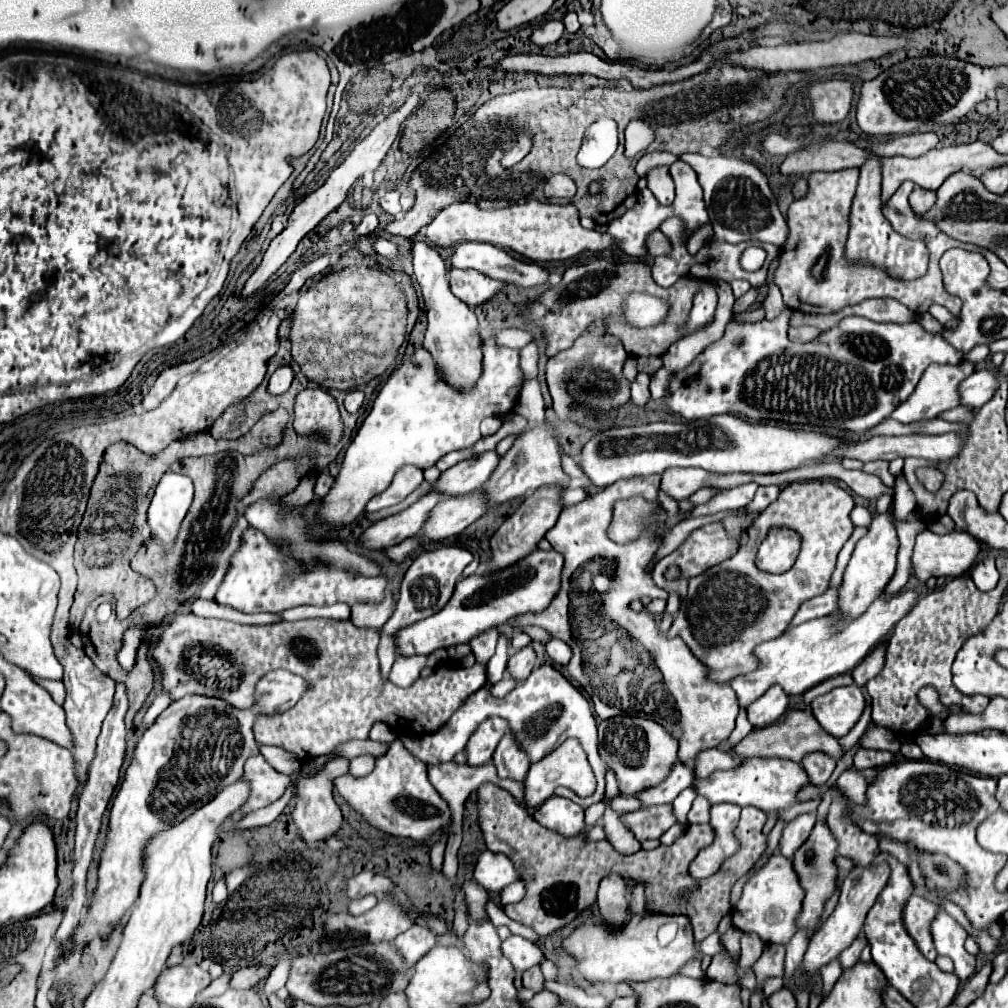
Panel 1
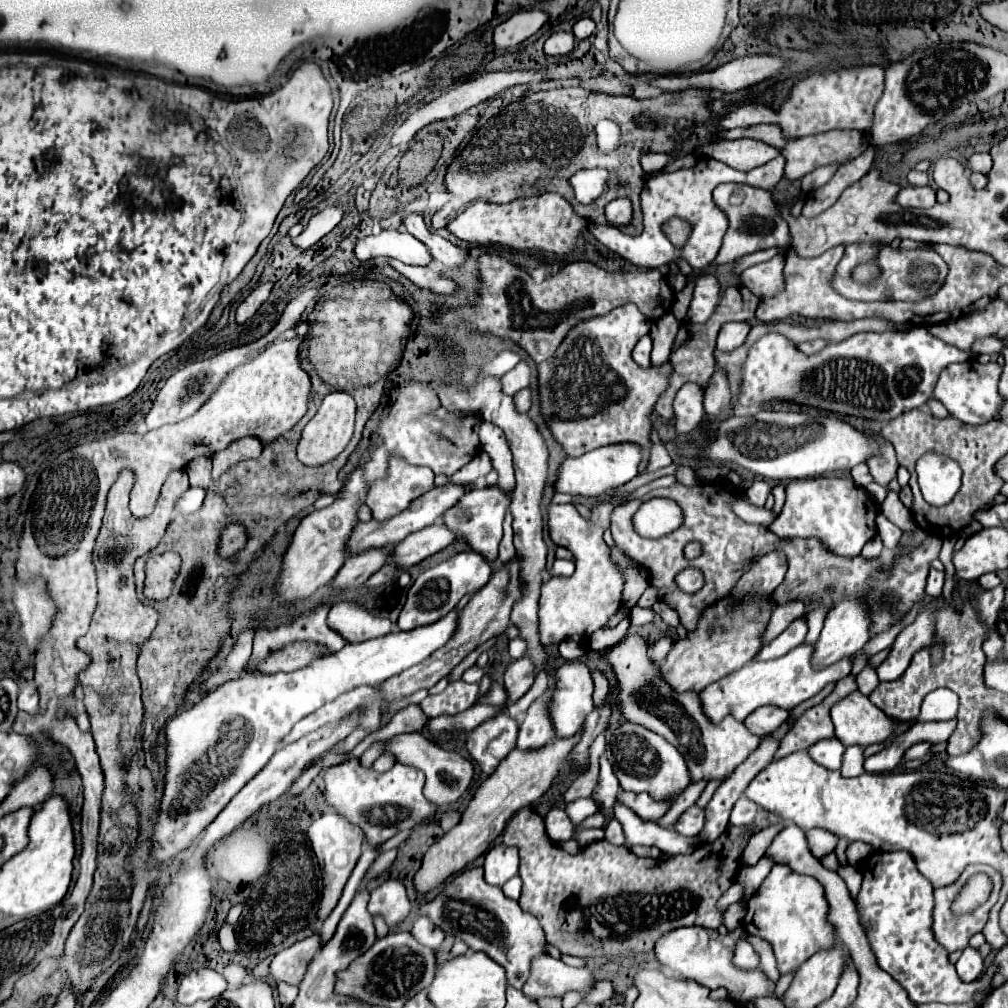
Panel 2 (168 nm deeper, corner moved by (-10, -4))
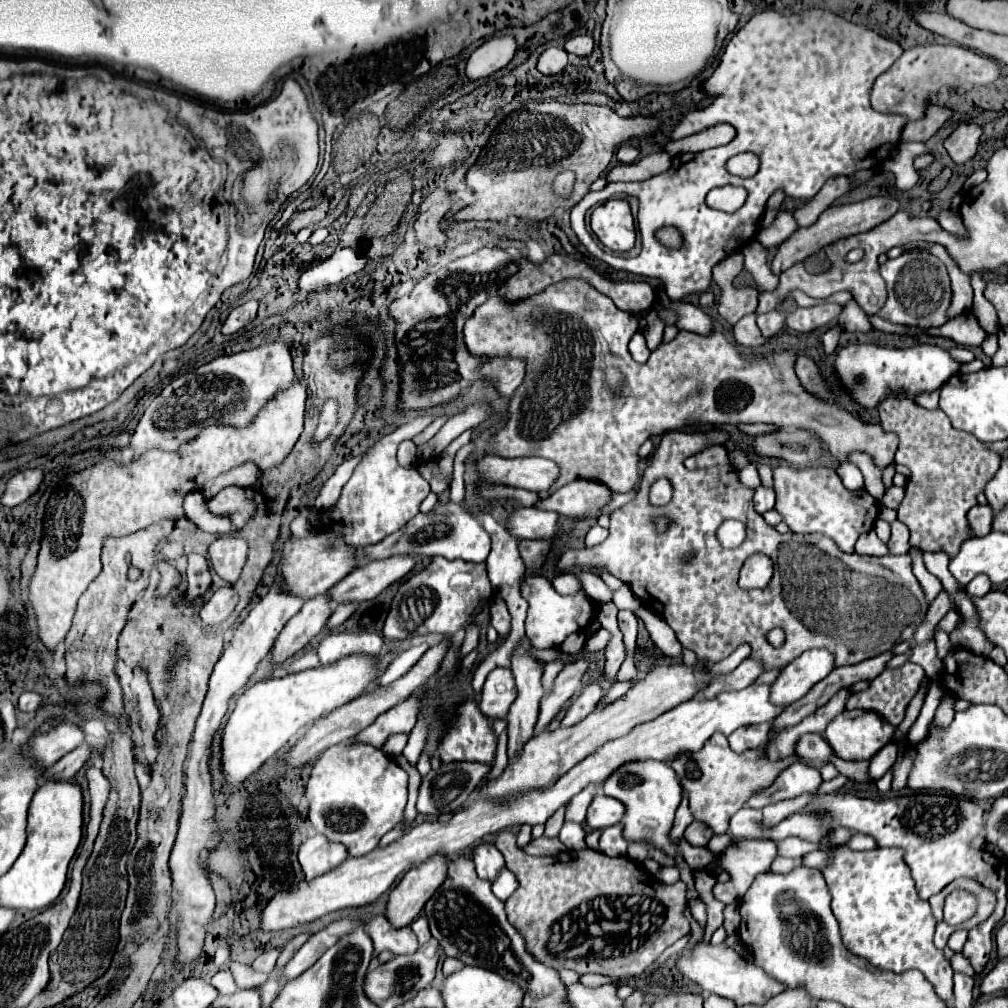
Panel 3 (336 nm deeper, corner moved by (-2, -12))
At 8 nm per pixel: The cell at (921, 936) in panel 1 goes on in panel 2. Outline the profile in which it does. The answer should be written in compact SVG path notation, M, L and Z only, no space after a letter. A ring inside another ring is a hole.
M969 865L969 867L965 869L965 873L961 875L959 881L955 881L955 883L949 885L949 887L935 889L935 907L933 907L933 935L935 935L935 941L937 941L947 953L963 951L963 949L969 945L969 939L971 939L975 933L979 933L979 931L983 929L983 925L985 925L985 921L987 921L987 915L989 915L991 907L995 905L995 901L997 901L997 897L999 897L999 889L1001 889L1001 875L999 875L993 867L989 867L989 865ZM975 873L985 873L985 875L989 875L989 879L993 881L993 889L991 889L989 899L987 899L981 907L977 907L975 911L971 911L971 913L953 915L951 905L953 905L955 897L959 895L959 891L961 891L963 885L967 883L967 879L969 879L971 875L975 875Z

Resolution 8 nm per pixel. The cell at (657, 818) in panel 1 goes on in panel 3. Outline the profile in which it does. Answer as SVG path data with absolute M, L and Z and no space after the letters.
M693 821L687 829L685 829L685 835L683 835L691 845L707 845L709 839L713 837L713 831L701 823L701 821Z

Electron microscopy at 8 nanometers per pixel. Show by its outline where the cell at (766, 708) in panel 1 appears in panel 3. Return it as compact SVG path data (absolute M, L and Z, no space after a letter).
M757 723L751 727L741 727L735 733L731 733L727 739L729 739L731 749L737 753L743 753L747 749L765 747L765 743L769 741L769 723Z

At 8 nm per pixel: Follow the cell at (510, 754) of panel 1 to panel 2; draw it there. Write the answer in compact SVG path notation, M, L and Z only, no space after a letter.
M547 691L531 703L527 709L527 715L523 723L519 725L519 737L517 737L517 749L521 751L537 751L549 743L549 739L555 737L553 725L547 715Z

